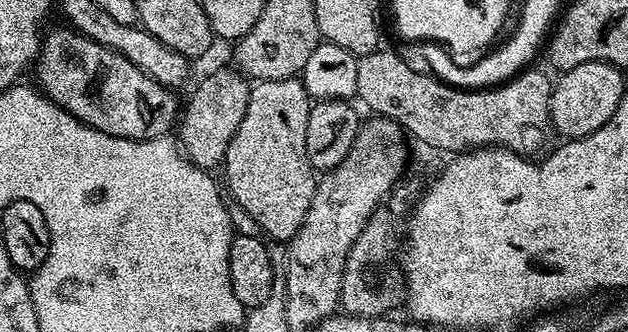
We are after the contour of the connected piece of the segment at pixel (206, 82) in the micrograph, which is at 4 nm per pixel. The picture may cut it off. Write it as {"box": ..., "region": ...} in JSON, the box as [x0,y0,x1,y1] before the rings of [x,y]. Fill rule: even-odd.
{"box":[176,68,251,171],"region":[[[229,68],[212,70],[191,91],[176,125],[176,141],[184,156],[207,171],[213,170],[213,165],[221,166],[225,162],[228,143],[232,143],[240,119],[244,119],[248,111],[251,82],[237,68]]]}

